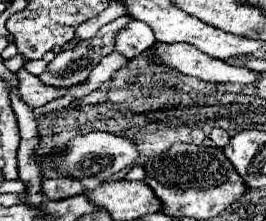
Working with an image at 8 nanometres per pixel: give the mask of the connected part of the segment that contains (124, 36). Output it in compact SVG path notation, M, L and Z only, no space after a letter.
M131 20L123 30L117 32L115 36L115 50L123 54L127 60L139 56L141 52L149 50L155 42L153 30L139 20Z

